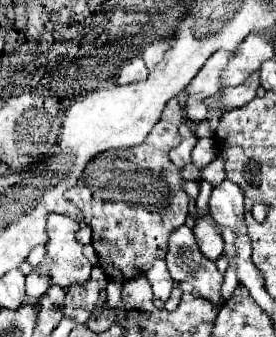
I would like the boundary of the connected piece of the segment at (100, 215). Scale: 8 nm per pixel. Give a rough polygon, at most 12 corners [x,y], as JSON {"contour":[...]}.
{"contour":[[171,98],[143,144],[97,154],[65,198],[107,278],[165,258],[189,214]]}

